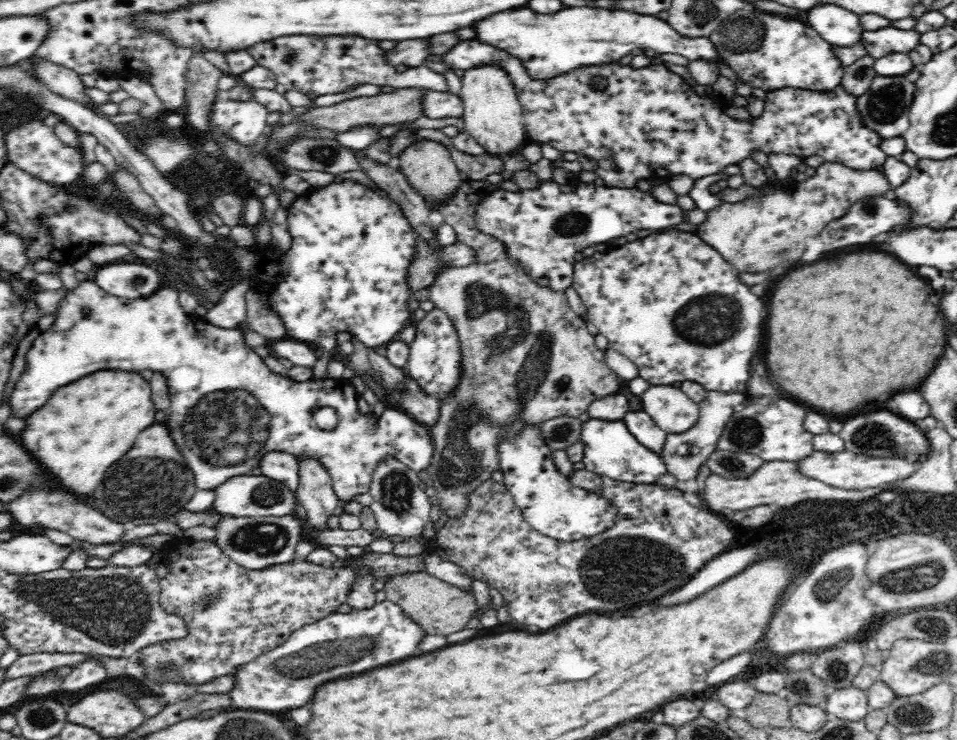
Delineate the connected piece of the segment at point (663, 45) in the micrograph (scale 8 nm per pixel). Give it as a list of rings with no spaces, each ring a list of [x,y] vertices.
[[[524,6],[492,14],[492,16],[474,22],[470,27],[474,29],[476,41],[492,45],[504,50],[506,54],[518,58],[527,69],[528,77],[540,81],[549,81],[560,75],[576,71],[578,68],[618,63],[623,57],[632,54],[632,50],[636,50],[636,48],[651,55],[679,54],[689,61],[704,60],[715,64],[717,59],[722,60],[709,38],[682,37],[680,33],[670,27],[667,21],[659,19],[657,15],[643,15],[626,10],[602,10],[602,8],[592,10],[588,6],[582,6],[582,8],[566,8],[556,14],[538,14]]]

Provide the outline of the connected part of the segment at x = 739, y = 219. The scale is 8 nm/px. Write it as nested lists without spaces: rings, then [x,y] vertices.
[[[826,162],[816,168],[812,176],[801,176],[793,187],[784,187],[785,183],[767,183],[756,187],[757,192],[751,198],[741,202],[723,202],[712,210],[706,211],[706,219],[696,226],[695,234],[708,243],[736,268],[738,272],[770,272],[778,266],[802,264],[800,250],[806,248],[806,238],[820,236],[822,229],[832,220],[842,218],[856,202],[868,198],[884,198],[891,195],[892,188],[887,176],[879,169],[856,170],[839,162]]]

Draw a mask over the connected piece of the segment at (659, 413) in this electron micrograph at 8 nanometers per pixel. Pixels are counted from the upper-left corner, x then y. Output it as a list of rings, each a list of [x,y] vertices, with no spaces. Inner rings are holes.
[[[649,386],[640,396],[643,411],[667,434],[682,434],[699,420],[699,406],[674,386]]]

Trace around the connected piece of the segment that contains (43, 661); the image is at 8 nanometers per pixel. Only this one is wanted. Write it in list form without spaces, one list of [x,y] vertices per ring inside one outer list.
[[[47,653],[24,654],[7,668],[6,679],[16,679],[22,676],[31,676],[42,672],[50,671],[62,666],[74,666],[80,660],[88,658],[87,654],[76,653]]]

